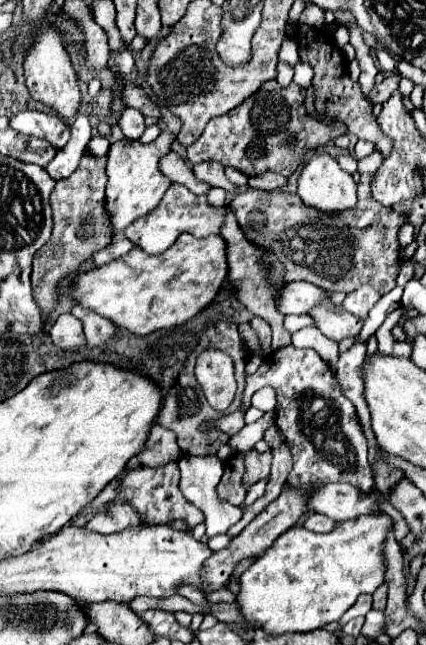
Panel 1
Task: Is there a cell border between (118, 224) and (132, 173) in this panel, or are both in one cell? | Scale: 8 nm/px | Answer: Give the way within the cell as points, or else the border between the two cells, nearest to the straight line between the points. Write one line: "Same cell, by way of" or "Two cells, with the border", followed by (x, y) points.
Same cell, by way of (125, 197)

